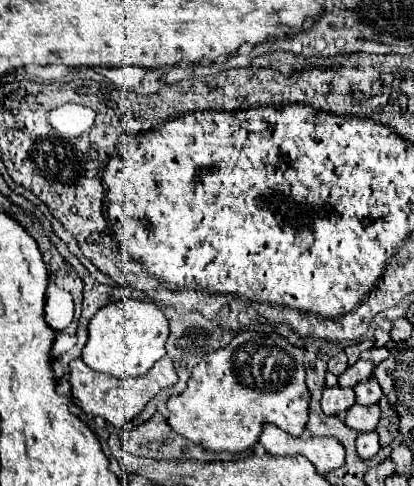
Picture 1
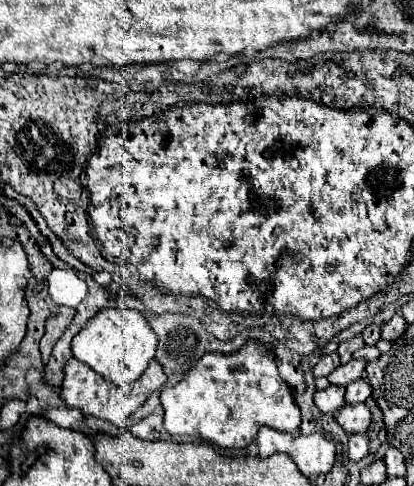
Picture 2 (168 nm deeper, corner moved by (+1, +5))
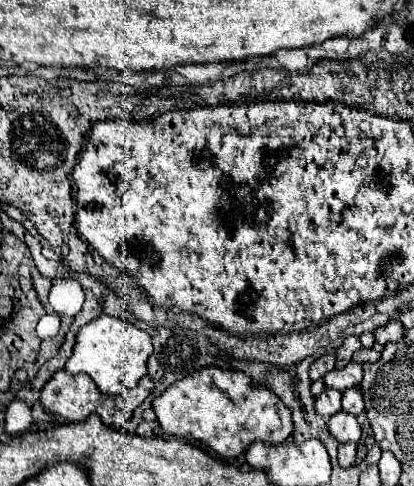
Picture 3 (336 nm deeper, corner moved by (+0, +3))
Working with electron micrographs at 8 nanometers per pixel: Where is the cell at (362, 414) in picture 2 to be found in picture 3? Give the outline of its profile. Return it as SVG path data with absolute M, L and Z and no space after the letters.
M340 411L338 415L332 415L328 419L328 431L332 437L336 437L338 443L350 443L350 441L360 441L360 425L356 421L356 417L350 417L348 413Z

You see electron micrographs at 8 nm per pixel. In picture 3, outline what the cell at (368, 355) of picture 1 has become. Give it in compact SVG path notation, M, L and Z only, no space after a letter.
M360 349L354 353L352 361L362 365L362 363L374 363L374 361L378 361L378 357L380 357L380 353L376 353L374 349Z

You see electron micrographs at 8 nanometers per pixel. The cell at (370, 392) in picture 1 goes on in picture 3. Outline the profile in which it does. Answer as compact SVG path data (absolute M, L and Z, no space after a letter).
M356 387L344 391L344 397L342 397L342 411L350 413L350 415L360 415L360 413L364 411L362 393L360 393Z

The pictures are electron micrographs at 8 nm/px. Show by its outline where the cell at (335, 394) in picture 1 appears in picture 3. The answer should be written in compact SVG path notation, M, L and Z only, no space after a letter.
M324 389L322 395L316 399L316 413L324 419L330 419L334 413L340 411L342 393L336 389Z

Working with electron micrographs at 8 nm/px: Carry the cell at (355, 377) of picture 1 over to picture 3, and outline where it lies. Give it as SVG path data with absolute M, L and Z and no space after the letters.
M348 363L342 369L332 369L332 373L324 375L324 385L344 391L350 387L358 387L362 381L362 365L360 363Z

